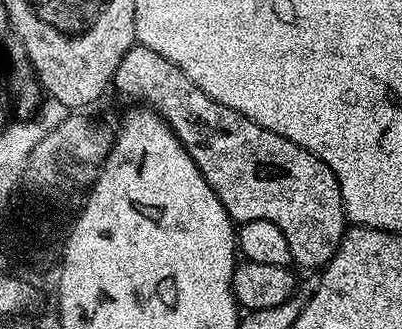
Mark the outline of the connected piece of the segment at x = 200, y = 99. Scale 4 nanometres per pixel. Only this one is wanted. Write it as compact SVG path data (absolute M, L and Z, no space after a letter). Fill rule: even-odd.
M136 44L126 53L124 60L120 60L120 68L116 68L112 86L124 97L131 98L134 101L131 103L145 104L167 122L235 223L268 220L276 224L276 228L280 228L288 240L295 267L307 266L317 271L332 260L338 245L342 243L342 235L348 229L348 219L342 207L340 184L328 164L324 164L312 152L300 148L300 144L292 144L292 140L276 136L276 132L260 128L260 124L248 120L248 116L240 116L240 112L224 108L224 104L204 96L204 92L200 92L200 88L196 88L196 84L192 84L192 80L188 80L188 76L184 76L176 64L172 64L172 60L164 60L160 52L152 52L152 48L147 46Z

